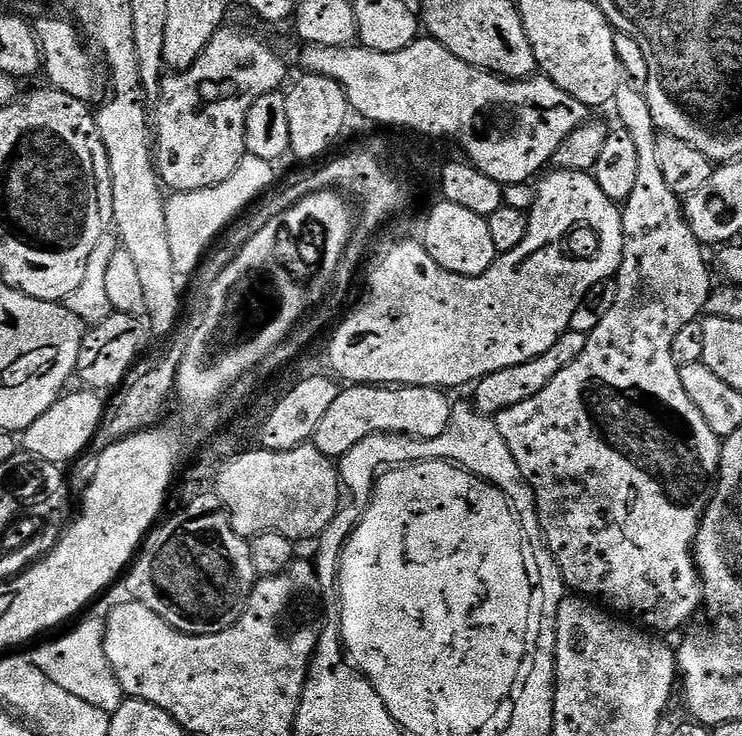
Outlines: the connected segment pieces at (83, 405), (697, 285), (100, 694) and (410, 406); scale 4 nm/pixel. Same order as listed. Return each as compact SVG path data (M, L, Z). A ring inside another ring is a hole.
M92 390L61 396L54 407L46 410L42 418L38 418L38 422L24 429L22 433L23 451L34 454L38 458L46 458L46 462L54 462L61 466L67 465L67 460L75 461L77 459L75 456L83 448L87 449L91 445L106 416L104 404L96 396L99 395Z
M622 82L618 86L618 94L614 101L615 108L620 115L619 127L624 128L626 134L630 134L634 147L638 150L638 178L634 181L634 191L630 194L630 198L622 204L624 253L620 268L614 277L617 286L614 306L607 311L602 322L599 322L598 326L587 335L586 350L582 350L582 354L578 354L578 358L574 358L574 362L570 362L566 370L559 372L554 382L542 386L542 390L538 390L534 398L526 398L526 402L518 402L518 406L510 406L502 410L494 419L498 426L498 434L506 438L506 446L510 446L510 454L514 462L518 462L518 470L522 470L522 478L532 487L543 543L548 545L548 553L555 558L565 585L573 593L593 602L599 602L605 609L653 633L664 634L660 632L678 631L704 604L704 583L700 580L694 545L704 511L707 510L708 503L716 493L716 484L720 475L722 440L714 434L714 430L710 430L710 426L706 426L706 418L702 418L698 406L690 402L682 386L680 369L674 362L674 354L670 354L670 346L674 346L674 338L678 335L678 330L686 326L686 322L701 319L702 313L708 307L708 299L714 287L714 276L710 271L709 261L708 264L704 261L705 245L701 244L698 238L694 238L694 230L690 230L690 222L684 216L681 197L676 196L674 190L670 190L670 185L662 175L662 161L658 159L658 129L654 122L654 114L650 114L647 95L637 85Z
M103 617L84 621L70 634L38 647L33 653L30 652L27 658L59 687L63 687L67 692L104 712L109 714L116 712L126 698L109 659L106 658Z
M348 386L334 398L330 411L322 418L314 446L333 458L345 456L367 436L391 434L414 436L418 440L438 438L450 426L453 401L439 388L422 386Z

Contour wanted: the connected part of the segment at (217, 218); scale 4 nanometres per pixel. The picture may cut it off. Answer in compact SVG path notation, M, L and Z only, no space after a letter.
M245 155L240 165L222 183L193 192L172 192L166 200L166 226L170 238L170 254L174 254L177 273L192 272L201 267L210 245L220 233L256 203L273 184L278 175L269 161L257 156Z

